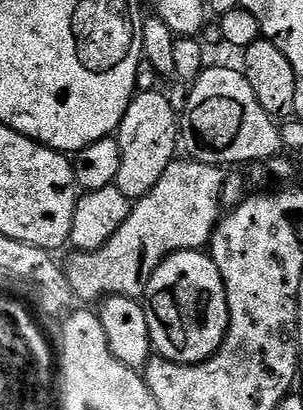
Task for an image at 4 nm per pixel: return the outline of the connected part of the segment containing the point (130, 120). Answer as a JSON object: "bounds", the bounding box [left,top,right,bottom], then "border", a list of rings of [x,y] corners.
{"bounds":[115,90,178,202],"border":[[[160,90],[136,92],[128,103],[126,114],[118,129],[118,139],[122,154],[121,165],[118,166],[118,178],[115,187],[126,194],[133,202],[141,200],[154,186],[158,186],[158,178],[178,156],[178,112],[160,93]]]}

